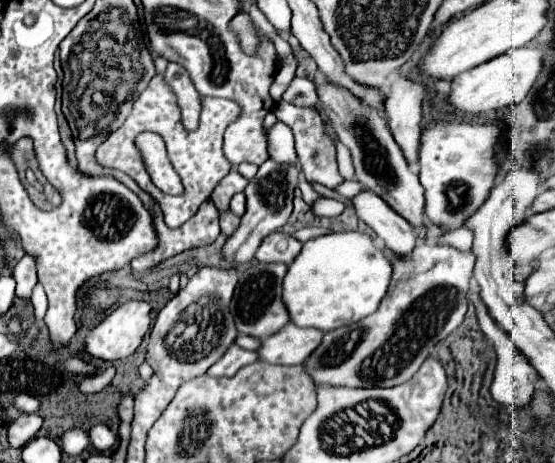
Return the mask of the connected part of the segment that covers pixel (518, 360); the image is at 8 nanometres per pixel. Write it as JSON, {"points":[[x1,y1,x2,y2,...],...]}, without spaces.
{"points":[[473,299,475,307,477,307,477,317,479,317,479,325,481,325,481,331,485,333,485,337,489,341,493,341,495,345,495,351,497,351,497,367,495,367,495,377,493,377,493,383,491,383,491,397,495,403,503,405,503,407,509,407,509,409,523,409,529,401,531,401,531,387,535,387,535,383,539,381,539,373,531,367,531,363,517,351,515,343,507,337,507,333,497,325,493,323,493,319,489,317,485,305,477,299]]}

